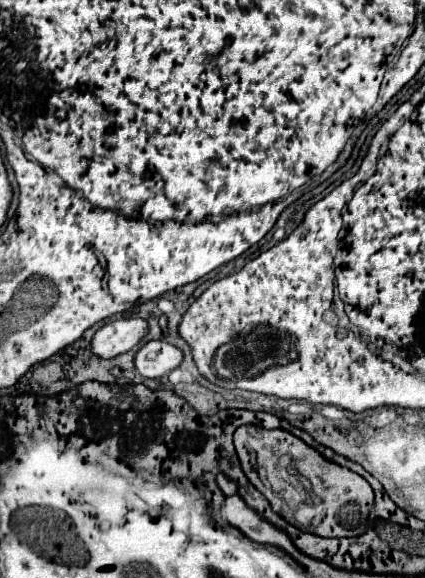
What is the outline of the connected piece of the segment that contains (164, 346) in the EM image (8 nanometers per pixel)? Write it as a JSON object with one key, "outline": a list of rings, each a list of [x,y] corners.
{"outline":[[[149,341],[145,343],[137,355],[135,365],[143,377],[161,377],[179,367],[183,359],[183,351],[167,341]]]}

